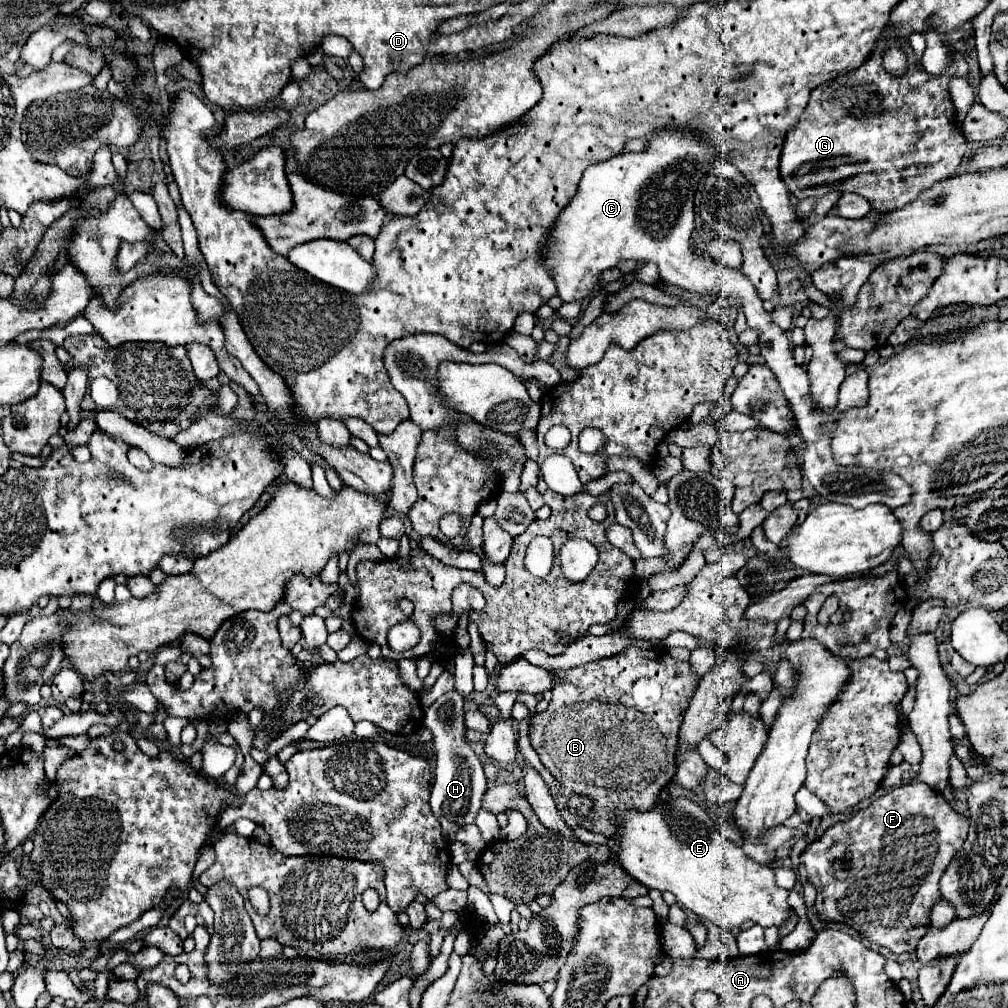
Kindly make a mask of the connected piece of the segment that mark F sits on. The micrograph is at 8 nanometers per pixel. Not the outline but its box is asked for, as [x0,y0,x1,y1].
[801,782,969,954]

